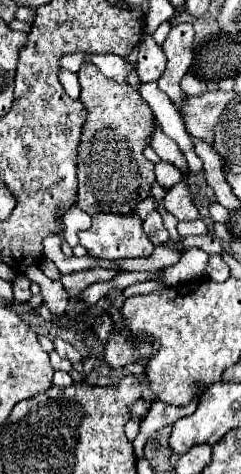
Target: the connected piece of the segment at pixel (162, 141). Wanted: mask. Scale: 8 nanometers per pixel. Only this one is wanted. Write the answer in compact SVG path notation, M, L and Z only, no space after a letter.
M156 127L156 131L152 133L150 145L154 147L154 151L158 153L158 157L160 157L162 161L172 163L172 165L176 165L176 167L188 167L182 151L178 149L178 145L176 145L170 137L166 137L166 135L160 131L160 127Z

